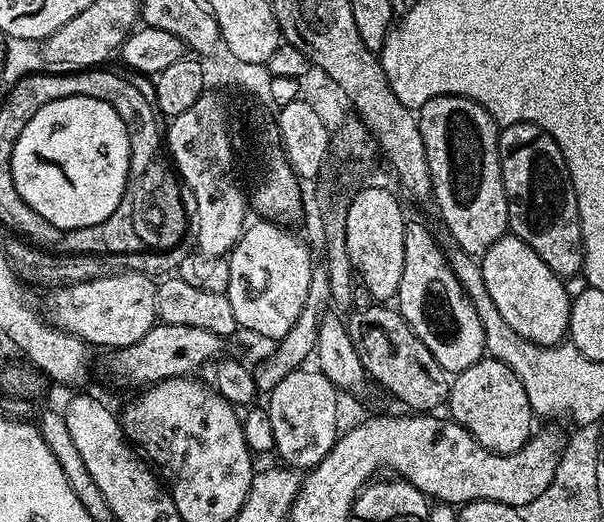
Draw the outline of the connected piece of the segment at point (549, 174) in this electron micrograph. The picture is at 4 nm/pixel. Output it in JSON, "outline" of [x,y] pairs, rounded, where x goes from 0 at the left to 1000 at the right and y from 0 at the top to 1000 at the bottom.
{"outline":[[[856,234],[846,241],[833,239],[825,253],[825,305],[831,316],[831,351],[841,391],[843,446],[854,450],[921,529],[932,536],[957,533],[967,506],[967,467],[964,466],[964,431],[950,354],[944,331],[937,326],[937,308],[914,261],[879,234]]]}

